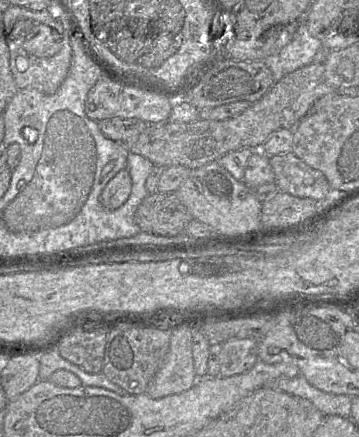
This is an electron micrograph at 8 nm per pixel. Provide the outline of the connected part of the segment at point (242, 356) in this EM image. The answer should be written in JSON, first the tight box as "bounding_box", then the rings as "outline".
{"bounding_box":[220,338,259,377],"outline":[[[242,338],[229,339],[222,343],[220,376],[231,377],[252,369],[259,361],[259,341]]]}

